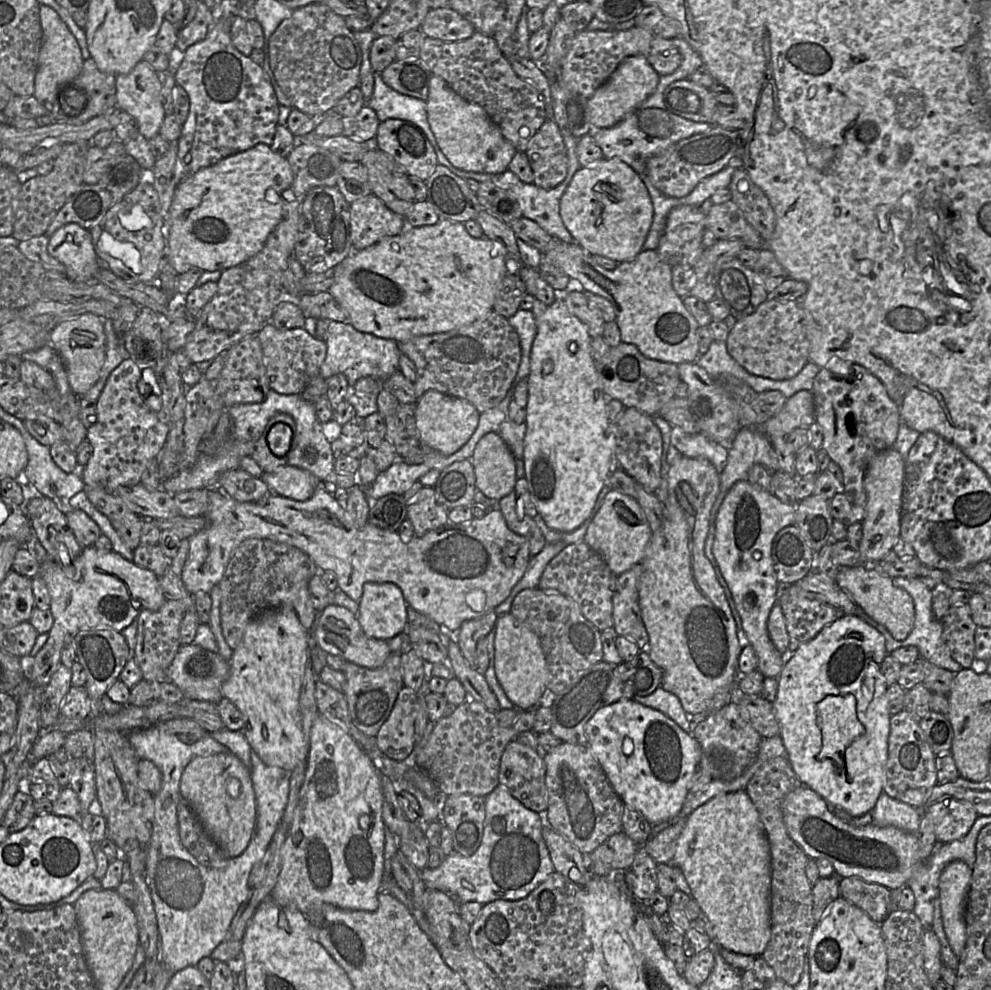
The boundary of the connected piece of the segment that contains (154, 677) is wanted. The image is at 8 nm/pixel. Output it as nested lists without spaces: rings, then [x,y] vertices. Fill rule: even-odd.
[[[166,600],[158,610],[143,610],[138,615],[136,646],[132,656],[141,669],[144,680],[151,683],[162,683],[168,680],[168,668],[182,646],[180,643],[180,624],[187,611],[188,609],[183,602]]]

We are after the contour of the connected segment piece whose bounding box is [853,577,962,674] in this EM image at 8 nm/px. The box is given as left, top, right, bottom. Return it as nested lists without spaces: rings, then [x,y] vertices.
[[[895,577],[893,578],[893,583],[895,586],[905,590],[912,597],[914,602],[915,624],[913,630],[906,639],[902,641],[895,640],[883,625],[877,623],[875,620],[866,615],[861,608],[857,608],[857,613],[853,615],[860,616],[866,623],[873,626],[884,636],[887,653],[891,653],[901,647],[915,646],[919,651],[920,658],[928,660],[937,667],[946,669],[954,674],[959,672],[962,667],[951,657],[950,650],[943,637],[942,622],[934,617],[932,611],[933,592],[923,582],[915,577]]]

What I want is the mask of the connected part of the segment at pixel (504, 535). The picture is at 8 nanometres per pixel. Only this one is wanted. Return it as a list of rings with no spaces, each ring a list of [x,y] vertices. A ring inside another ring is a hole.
[[[319,482],[319,485],[315,489],[313,495],[309,499],[304,501],[297,501],[294,499],[277,495],[275,493],[271,493],[260,501],[238,502],[231,498],[222,487],[218,487],[218,485],[213,488],[207,489],[209,490],[208,508],[204,513],[204,516],[207,520],[207,525],[205,528],[203,528],[189,538],[189,552],[181,574],[181,580],[192,596],[197,594],[198,592],[209,593],[215,585],[219,584],[233,551],[244,540],[249,538],[271,539],[273,541],[285,543],[302,550],[313,560],[313,562],[316,564],[320,571],[328,570],[334,572],[337,577],[338,588],[341,589],[344,593],[346,593],[355,602],[358,602],[361,598],[363,592],[363,585],[366,582],[390,582],[396,584],[402,591],[405,601],[409,607],[415,609],[422,614],[428,615],[435,622],[437,622],[447,633],[449,633],[450,635],[455,635],[460,629],[463,622],[481,617],[489,611],[493,611],[495,607],[501,604],[509,596],[513,586],[521,579],[524,572],[526,571],[528,563],[532,557],[529,552],[528,540],[524,536],[512,532],[507,527],[503,514],[499,510],[499,508],[490,510],[482,518],[472,518],[468,522],[448,522],[447,524],[443,525],[438,529],[426,532],[421,537],[413,536],[411,538],[402,538],[397,532],[384,530],[370,523],[366,523],[362,527],[358,527],[357,525],[355,525],[352,518],[345,511],[343,503],[339,503],[332,494],[325,491],[325,489],[321,485],[321,482]]]

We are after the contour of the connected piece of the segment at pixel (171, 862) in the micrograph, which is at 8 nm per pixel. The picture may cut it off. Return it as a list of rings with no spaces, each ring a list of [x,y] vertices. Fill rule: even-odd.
[[[158,724],[129,732],[128,738],[139,759],[152,761],[161,771],[162,786],[154,795],[152,834],[146,859],[145,882],[151,894],[161,942],[161,961],[173,973],[197,966],[204,957],[225,941],[234,916],[248,894],[248,879],[257,862],[265,855],[283,817],[288,801],[291,771],[266,765],[251,749],[250,775],[255,795],[256,823],[253,835],[243,853],[227,859],[223,868],[199,863],[183,846],[178,825],[177,806],[182,800],[180,780],[186,765],[195,757],[230,752],[211,735],[188,745],[175,735],[165,733]]]

